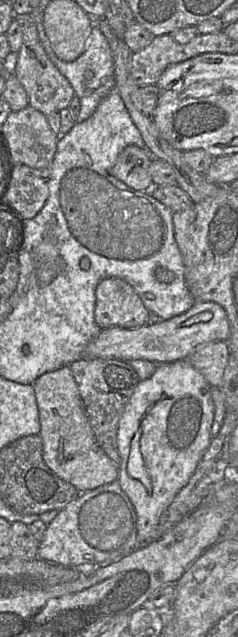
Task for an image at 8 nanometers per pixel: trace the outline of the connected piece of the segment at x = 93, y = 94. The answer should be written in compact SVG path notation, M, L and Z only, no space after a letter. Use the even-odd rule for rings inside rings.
M43 22L42 25L37 24L37 32L47 56L67 78L80 100L80 112L76 118L76 123L85 121L95 112L100 102L116 87L114 60L106 37L95 24L85 51L75 61L65 62L55 55L50 40L45 33ZM87 69L92 70L94 73L91 80L85 80L84 78L84 72Z

